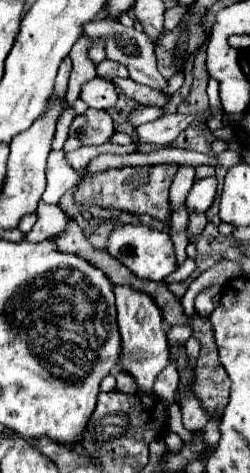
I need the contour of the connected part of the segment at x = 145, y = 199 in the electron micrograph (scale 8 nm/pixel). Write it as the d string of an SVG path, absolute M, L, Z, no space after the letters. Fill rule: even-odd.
M163 163L163 165L151 165L151 167L123 167L123 169L111 169L103 171L97 175L83 177L73 193L75 203L89 207L107 207L107 209L117 209L117 211L127 211L135 215L153 215L159 221L169 221L171 217L171 207L169 207L169 187L171 181L177 173L179 165L175 163Z

